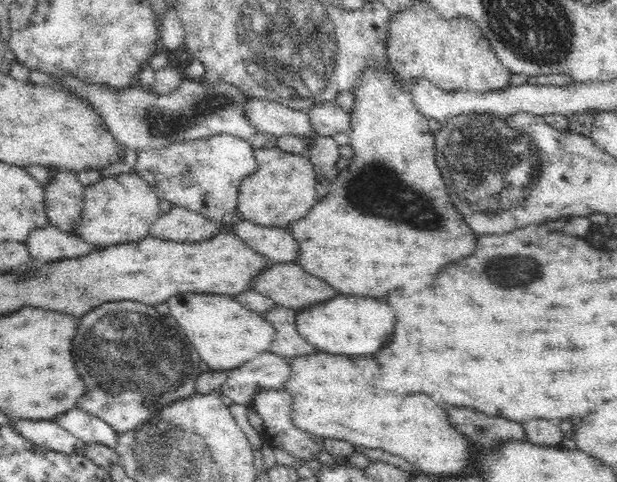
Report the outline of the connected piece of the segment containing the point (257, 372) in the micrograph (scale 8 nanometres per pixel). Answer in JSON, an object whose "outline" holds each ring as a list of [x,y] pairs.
{"outline":[[[265,352],[243,366],[227,371],[225,382],[218,390],[234,404],[250,407],[257,391],[281,390],[289,376],[290,358]]]}

